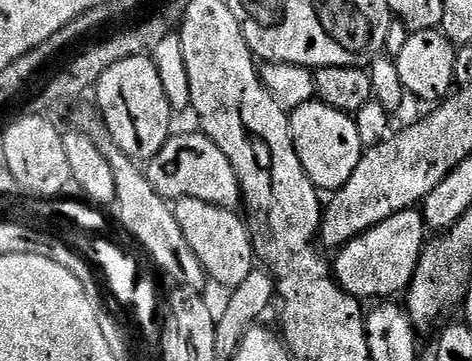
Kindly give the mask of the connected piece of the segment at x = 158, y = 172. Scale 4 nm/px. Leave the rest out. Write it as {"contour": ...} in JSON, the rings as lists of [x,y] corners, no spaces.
{"contour":[[[201,131],[175,132],[170,136],[164,147],[160,147],[157,155],[148,162],[148,176],[152,187],[156,187],[160,196],[171,203],[191,197],[234,211],[242,201],[242,189],[238,186],[232,163],[228,163],[228,155],[224,155],[224,151],[220,151],[220,147],[216,147],[216,143]]]}

